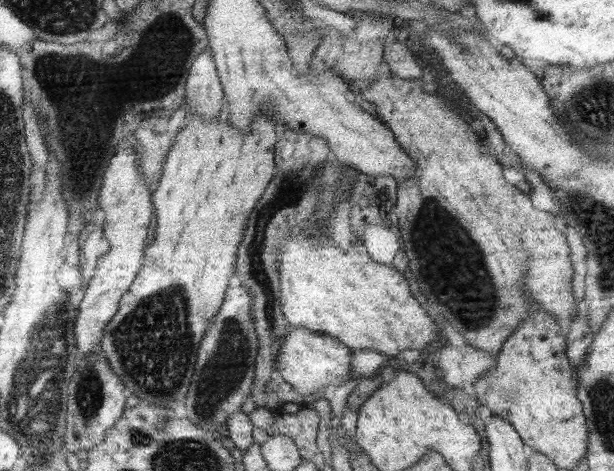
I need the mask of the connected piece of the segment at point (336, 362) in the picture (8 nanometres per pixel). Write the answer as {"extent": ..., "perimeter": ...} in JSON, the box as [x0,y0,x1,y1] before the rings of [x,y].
{"extent":[275,327,351,396],"perimeter":[[[292,327],[283,344],[279,346],[275,358],[277,377],[288,383],[301,396],[313,394],[325,386],[344,384],[351,376],[351,349],[337,338],[309,331],[305,328]]]}

